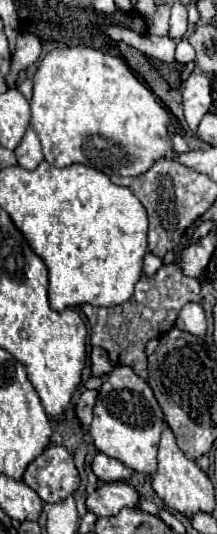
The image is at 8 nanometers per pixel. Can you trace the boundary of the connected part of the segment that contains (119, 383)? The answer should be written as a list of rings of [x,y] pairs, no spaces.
[[[115,368],[97,390],[93,422],[89,434],[99,452],[117,458],[135,472],[153,474],[157,470],[157,448],[163,428],[163,412],[151,388],[131,370]]]

